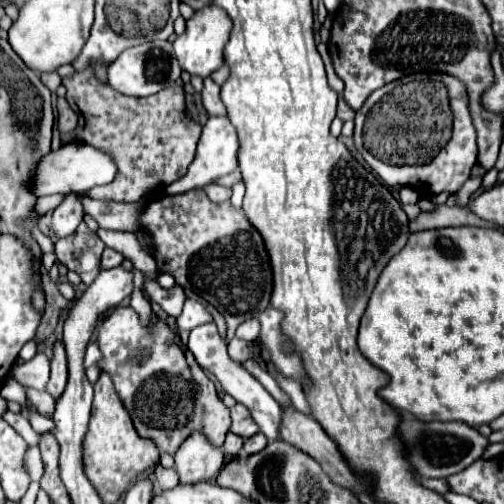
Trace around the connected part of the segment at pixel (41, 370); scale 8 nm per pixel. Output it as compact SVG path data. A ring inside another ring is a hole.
M35 354L35 358L25 362L23 366L15 366L13 376L23 386L45 392L49 382L49 358L45 354Z

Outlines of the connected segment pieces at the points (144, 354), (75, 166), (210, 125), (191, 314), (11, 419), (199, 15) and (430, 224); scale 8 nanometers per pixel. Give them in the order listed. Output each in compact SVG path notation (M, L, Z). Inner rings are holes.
M117 306L103 320L95 336L103 354L97 366L111 376L137 434L153 440L161 452L175 454L191 432L203 432L213 446L221 448L231 426L229 408L219 400L215 384L199 364L185 356L177 338L179 334L159 318L149 332L139 324L139 316L131 306Z
M73 142L63 144L57 152L47 154L35 172L35 186L33 192L39 196L47 194L83 194L89 192L93 186L105 186L109 184L117 174L115 160L105 150L99 150L91 144Z
M209 116L207 124L203 126L203 134L197 144L197 156L191 162L189 172L179 182L167 186L167 192L179 194L179 192L187 192L187 190L211 184L215 178L237 170L237 156L239 156L239 136L237 136L237 130L231 124L231 120L227 116Z
M187 299L183 312L179 314L179 318L175 318L175 328L177 332L183 332L183 330L193 330L195 326L201 326L207 322L211 322L211 314L207 312L205 305L202 302Z
M7 410L3 415L3 419L17 431L29 446L35 446L41 439L42 434L36 433L30 422L21 414L15 414Z
M207 6L199 12L195 12L195 16L191 20L187 20L187 30L175 38L173 48L175 48L175 56L179 58L179 64L185 72L189 72L191 76L201 76L207 78L211 72L215 72L221 64L223 64L223 48L229 40L229 32L231 32L231 20L229 16L219 10L217 6Z
M445 204L437 206L431 212L421 212L417 218L409 220L409 232L447 228L447 226L491 226L491 224L477 218L475 214L471 214L463 208L451 208Z

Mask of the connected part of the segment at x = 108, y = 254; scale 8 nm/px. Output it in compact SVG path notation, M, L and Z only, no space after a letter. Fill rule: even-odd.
M105 248L105 252L103 252L103 258L101 258L101 268L115 268L115 266L121 266L121 262L123 262L125 258L123 258L123 254L119 254L119 252L115 252L115 250L111 250L111 248Z

